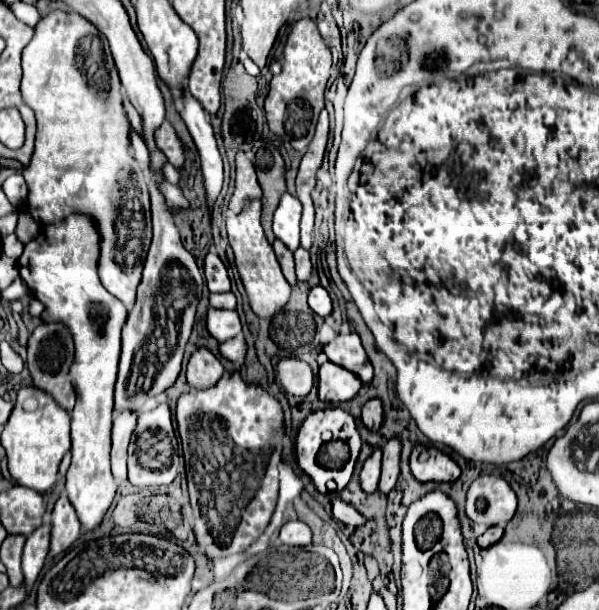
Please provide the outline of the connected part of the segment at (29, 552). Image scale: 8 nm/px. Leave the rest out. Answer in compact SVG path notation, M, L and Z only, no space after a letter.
M41 525L39 529L35 529L27 537L27 543L25 543L25 549L23 549L21 569L23 569L23 575L25 575L27 591L31 591L39 571L43 569L47 551L49 551L49 525Z

